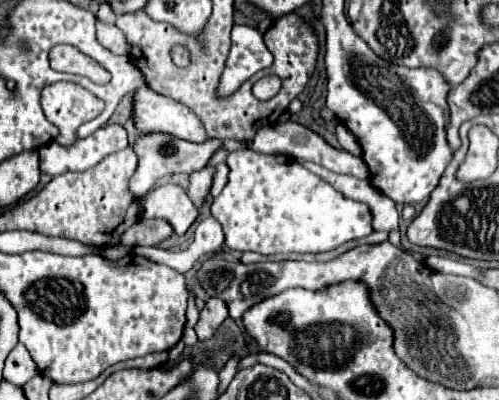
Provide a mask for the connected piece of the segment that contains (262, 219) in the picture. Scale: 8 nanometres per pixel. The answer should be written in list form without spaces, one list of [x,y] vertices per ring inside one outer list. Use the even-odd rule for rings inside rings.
[[[242,147],[228,155],[230,181],[212,203],[212,217],[222,225],[226,245],[234,251],[256,251],[262,255],[274,253],[326,253],[348,241],[362,239],[372,233],[368,207],[352,199],[344,199],[334,187],[310,173],[286,155],[264,155],[250,147]]]

